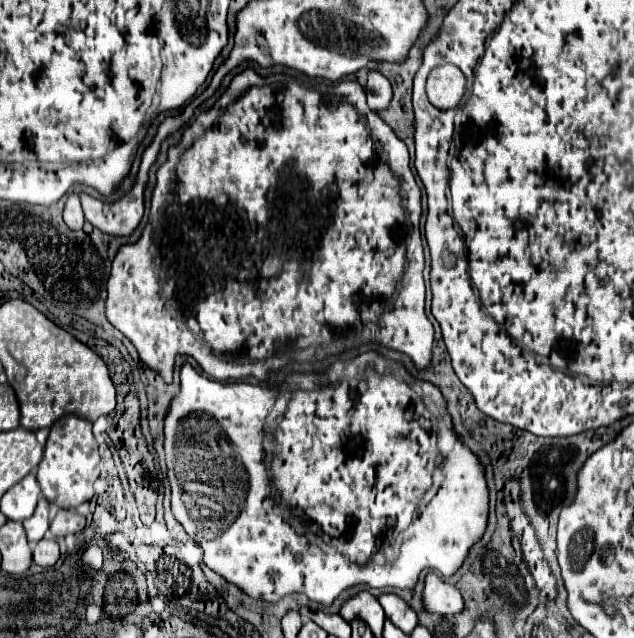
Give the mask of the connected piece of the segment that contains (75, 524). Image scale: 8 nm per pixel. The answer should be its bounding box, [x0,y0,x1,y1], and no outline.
[51,510,85,536]

